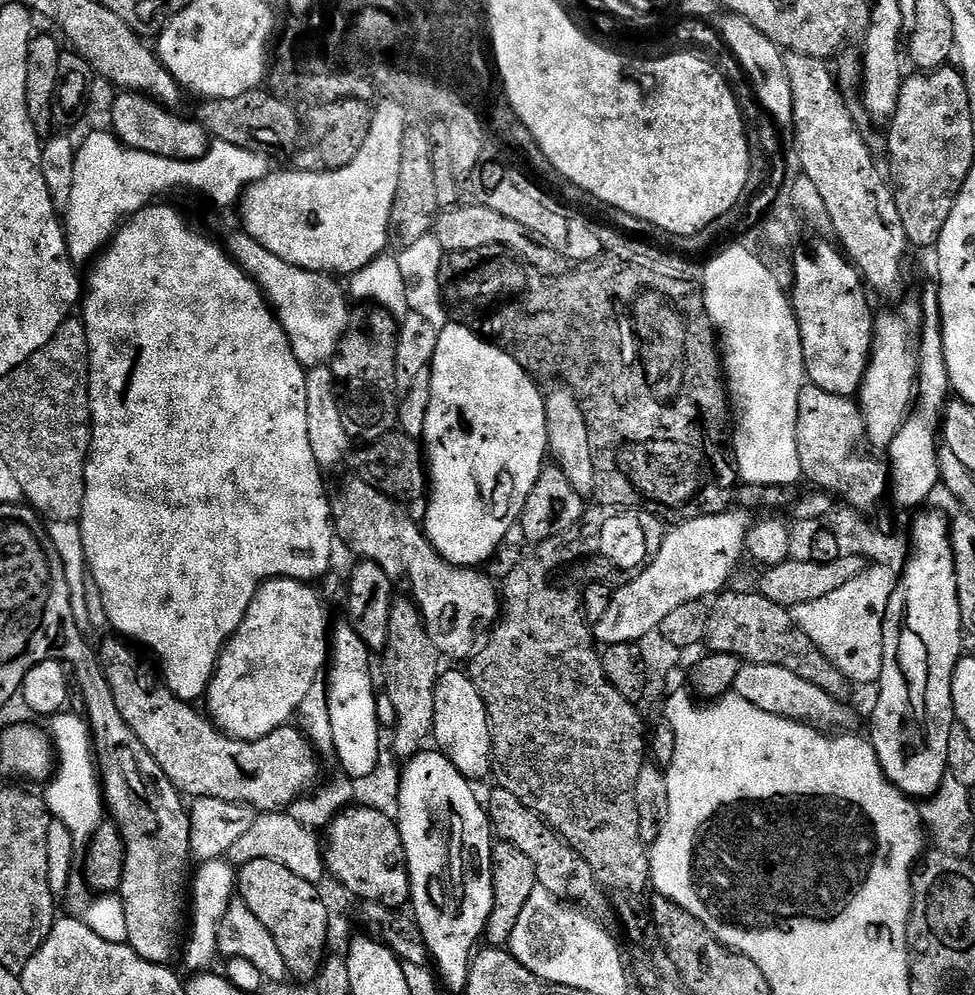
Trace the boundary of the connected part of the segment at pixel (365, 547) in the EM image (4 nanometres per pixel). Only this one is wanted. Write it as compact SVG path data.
M349 475L348 485L341 490L340 493L333 495L331 497L332 501L332 526L334 529L334 536L337 541L340 540L349 548L350 551L356 555L356 558L360 560L369 560L374 562L378 566L382 566L382 570L386 570L386 574L393 582L400 582L400 580L408 580L408 588L412 593L410 593L410 599L413 604L415 604L416 609L420 612L420 617L424 619L424 625L426 630L430 634L430 640L434 642L434 646L440 651L441 657L447 658L448 656L452 660L464 660L463 662L471 661L472 657L476 655L478 649L481 647L482 641L491 633L492 629L496 627L498 621L502 616L502 592L496 584L488 576L483 576L483 571L477 570L475 568L459 568L454 566L450 562L446 562L446 558L442 558L442 554L438 554L436 547L429 542L427 536L424 534L423 527L419 523L416 524L403 512L401 505L397 501L393 500L392 497L382 494L382 490L374 490L374 486L370 486L366 481L363 480L358 475Z

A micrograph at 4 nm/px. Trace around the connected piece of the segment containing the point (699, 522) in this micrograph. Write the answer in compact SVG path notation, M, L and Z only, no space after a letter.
M729 510L717 516L703 516L693 520L685 520L677 523L676 528L665 535L662 546L658 550L655 558L645 567L641 568L638 575L632 577L627 584L619 585L612 593L610 607L606 609L606 614L594 626L594 636L601 645L610 644L634 644L643 641L643 636L655 633L659 629L660 623L666 618L666 614L671 614L673 610L678 610L691 600L704 600L715 597L725 591L728 579L732 576L732 571L740 564L740 559L745 559L746 545L748 542L748 532L750 521L737 510Z

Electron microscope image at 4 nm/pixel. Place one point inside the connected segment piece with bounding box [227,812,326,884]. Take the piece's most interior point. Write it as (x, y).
(276, 836)

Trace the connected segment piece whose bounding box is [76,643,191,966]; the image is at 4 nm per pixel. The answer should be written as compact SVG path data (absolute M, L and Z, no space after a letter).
M85 643L77 648L76 655L86 669L78 678L77 691L83 696L84 714L89 723L89 732L93 736L93 747L97 757L101 777L105 807L117 824L124 842L124 872L120 883L119 897L126 910L126 928L129 947L148 962L169 965L175 955L179 955L182 946L182 922L186 920L186 893L188 890L188 860L190 861L190 820L188 808L183 804L183 795L177 790L170 778L166 777L158 762L151 757L146 746L126 725L121 711L115 705L109 680L99 666L97 657L91 654L91 645Z

